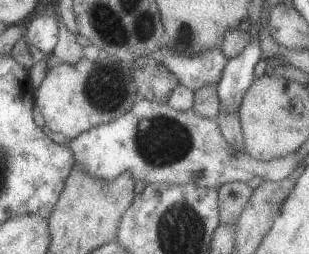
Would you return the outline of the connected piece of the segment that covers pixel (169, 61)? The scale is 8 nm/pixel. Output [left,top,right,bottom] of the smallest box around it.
[163,44,228,92]

